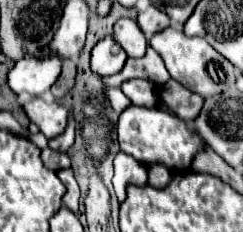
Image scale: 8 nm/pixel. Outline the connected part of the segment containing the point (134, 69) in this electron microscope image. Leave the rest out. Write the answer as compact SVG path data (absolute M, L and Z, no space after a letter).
M149 46L142 58L128 58L119 74L105 77L104 84L108 87L117 87L132 78L144 78L160 86L168 82L168 76L170 74L164 68L164 60L160 60L160 56Z

